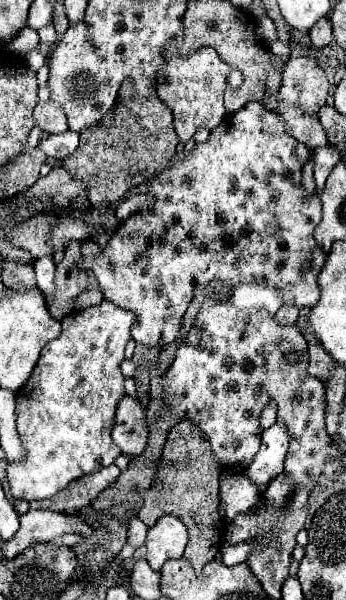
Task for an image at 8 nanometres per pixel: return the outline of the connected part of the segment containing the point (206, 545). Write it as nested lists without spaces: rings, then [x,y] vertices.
[[[181,420],[171,428],[167,436],[163,456],[159,462],[157,480],[145,492],[145,502],[137,514],[147,528],[151,528],[165,514],[179,516],[179,520],[183,520],[189,532],[189,542],[183,558],[187,558],[187,562],[195,568],[197,576],[203,570],[203,566],[215,558],[215,554],[221,550],[223,544],[225,522],[223,518],[217,516],[221,470],[223,464],[211,452],[207,434],[197,424],[189,424],[187,420]]]

